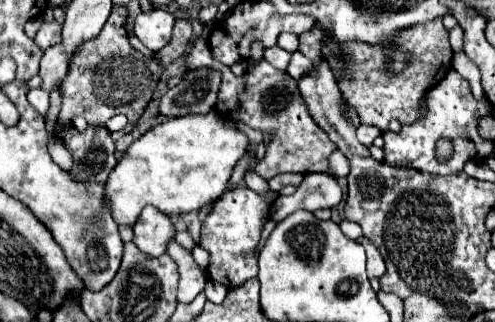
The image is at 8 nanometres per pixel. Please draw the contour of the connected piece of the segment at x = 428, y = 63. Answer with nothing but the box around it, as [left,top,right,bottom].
[339,19,453,131]

